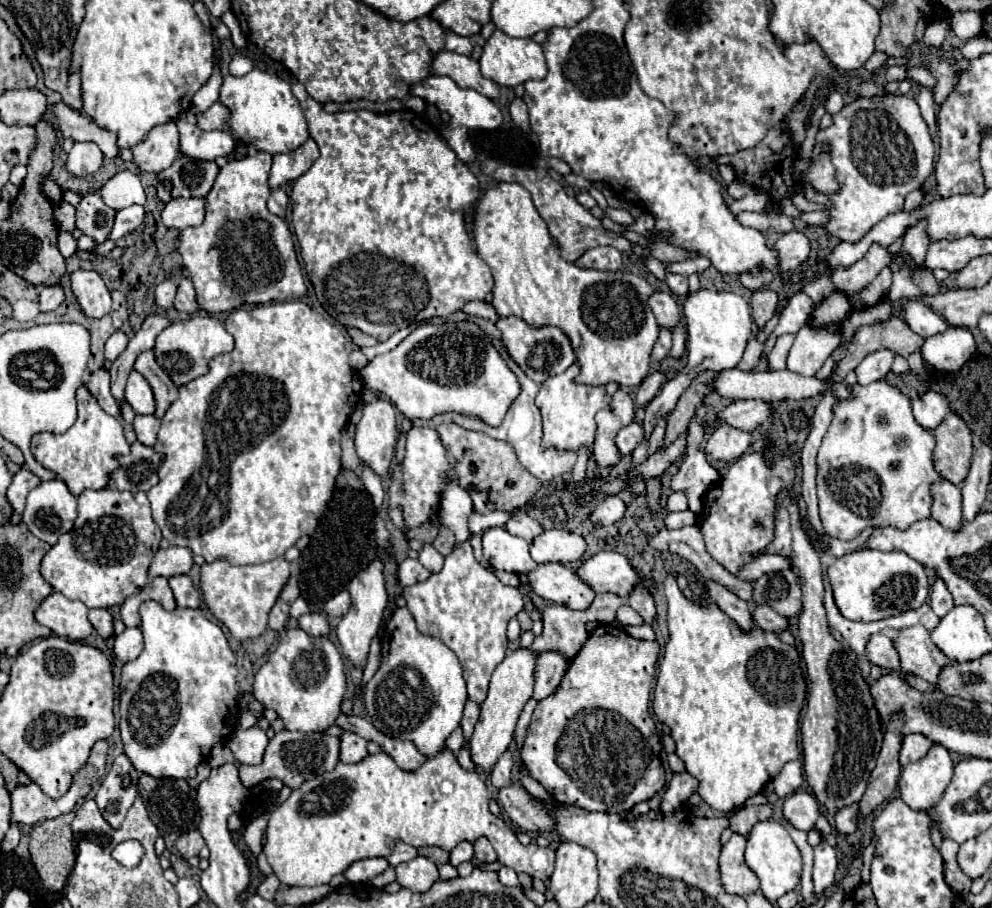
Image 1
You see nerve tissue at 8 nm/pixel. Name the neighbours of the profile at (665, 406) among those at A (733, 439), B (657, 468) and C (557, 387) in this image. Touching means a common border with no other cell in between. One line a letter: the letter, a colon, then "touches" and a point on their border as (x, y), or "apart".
A: apart
B: touches (643, 462)
C: apart

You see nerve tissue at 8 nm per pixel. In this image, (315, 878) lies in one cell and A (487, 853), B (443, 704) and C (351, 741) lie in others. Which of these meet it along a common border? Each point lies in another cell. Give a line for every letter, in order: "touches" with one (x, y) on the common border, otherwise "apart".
A: touches (490, 843)
B: touches (437, 753)
C: touches (354, 763)

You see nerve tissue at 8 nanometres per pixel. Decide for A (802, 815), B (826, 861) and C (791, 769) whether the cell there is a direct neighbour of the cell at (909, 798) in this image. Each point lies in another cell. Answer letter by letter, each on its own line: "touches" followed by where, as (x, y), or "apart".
A: apart
B: apart
C: apart

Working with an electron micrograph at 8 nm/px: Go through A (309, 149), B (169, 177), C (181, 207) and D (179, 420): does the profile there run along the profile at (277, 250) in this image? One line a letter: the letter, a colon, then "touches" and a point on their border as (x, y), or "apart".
A: touches (268, 174)
B: touches (212, 184)
C: touches (202, 220)
D: touches (266, 303)

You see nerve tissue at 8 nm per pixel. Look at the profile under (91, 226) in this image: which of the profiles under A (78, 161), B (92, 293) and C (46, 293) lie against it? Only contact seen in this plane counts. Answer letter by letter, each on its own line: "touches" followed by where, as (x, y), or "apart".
A: apart
B: apart
C: apart

